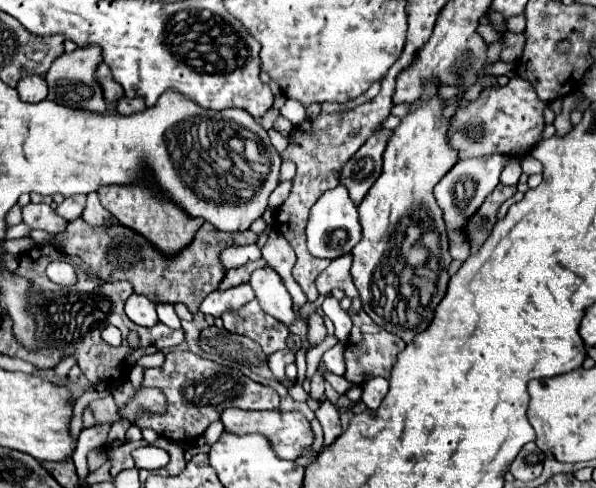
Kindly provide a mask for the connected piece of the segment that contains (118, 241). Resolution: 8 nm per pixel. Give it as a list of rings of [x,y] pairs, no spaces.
[[[75,219],[69,223],[65,233],[55,237],[55,249],[81,257],[103,281],[129,281],[135,293],[145,295],[153,303],[185,303],[189,311],[195,315],[199,311],[201,301],[219,287],[219,281],[225,277],[225,267],[221,265],[219,253],[231,245],[249,245],[257,243],[258,235],[251,231],[245,233],[223,233],[215,229],[211,223],[203,223],[197,231],[197,237],[189,247],[185,247],[175,257],[159,257],[161,253],[147,243],[139,233],[123,227],[93,227],[83,219]]]

